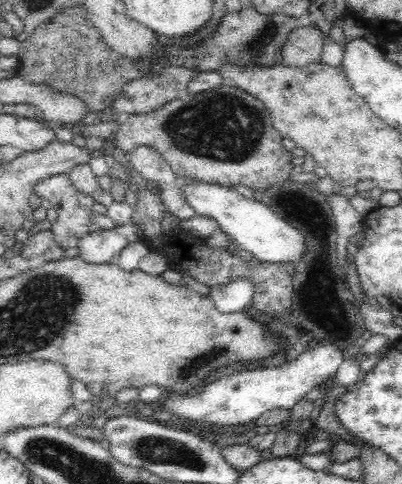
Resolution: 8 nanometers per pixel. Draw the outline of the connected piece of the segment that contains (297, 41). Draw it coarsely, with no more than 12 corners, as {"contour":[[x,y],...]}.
{"contour":[[301,23],[282,46],[282,64],[302,68],[320,61],[325,39]]}

